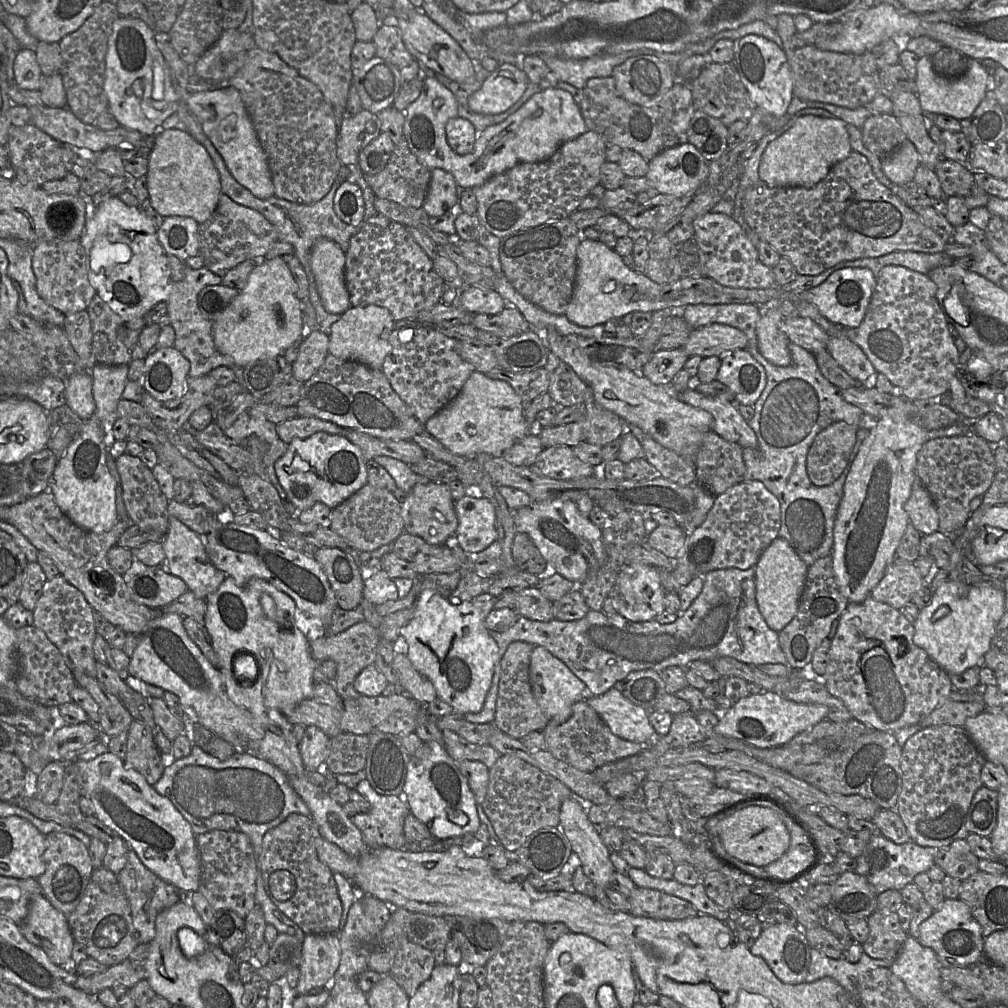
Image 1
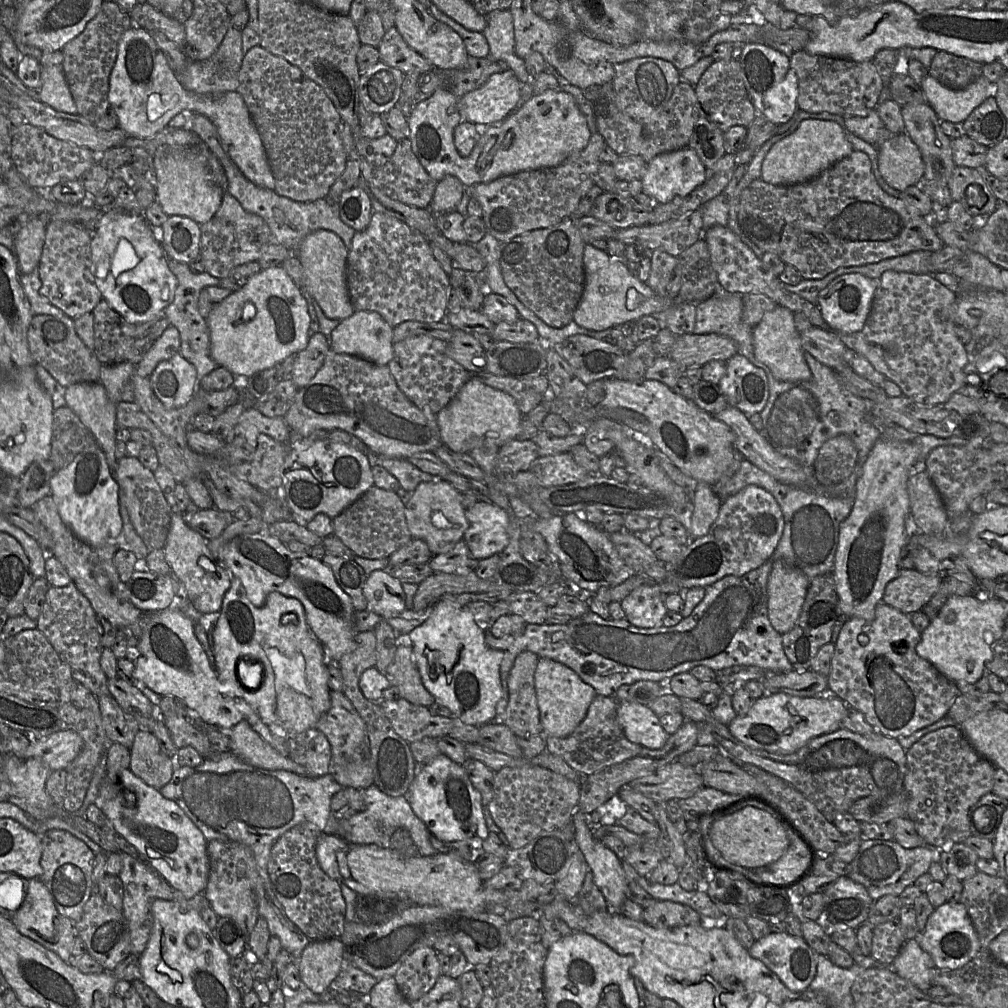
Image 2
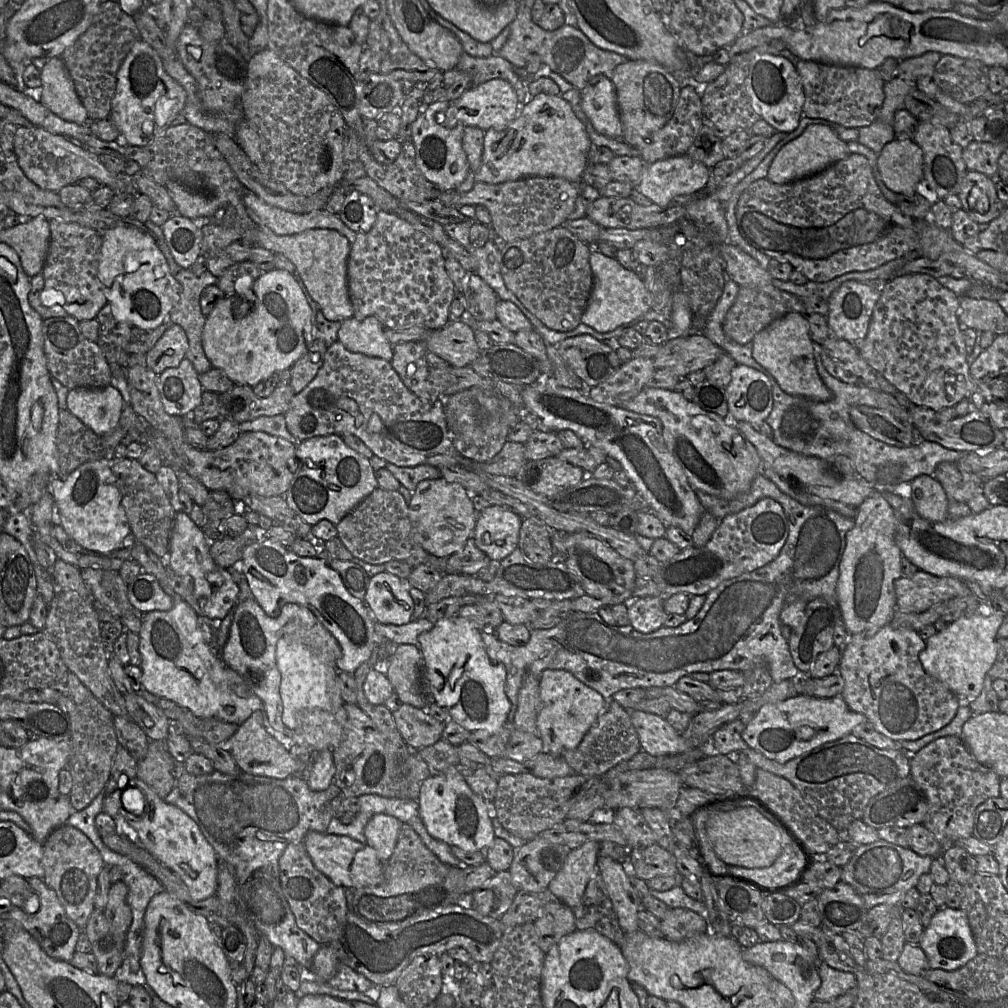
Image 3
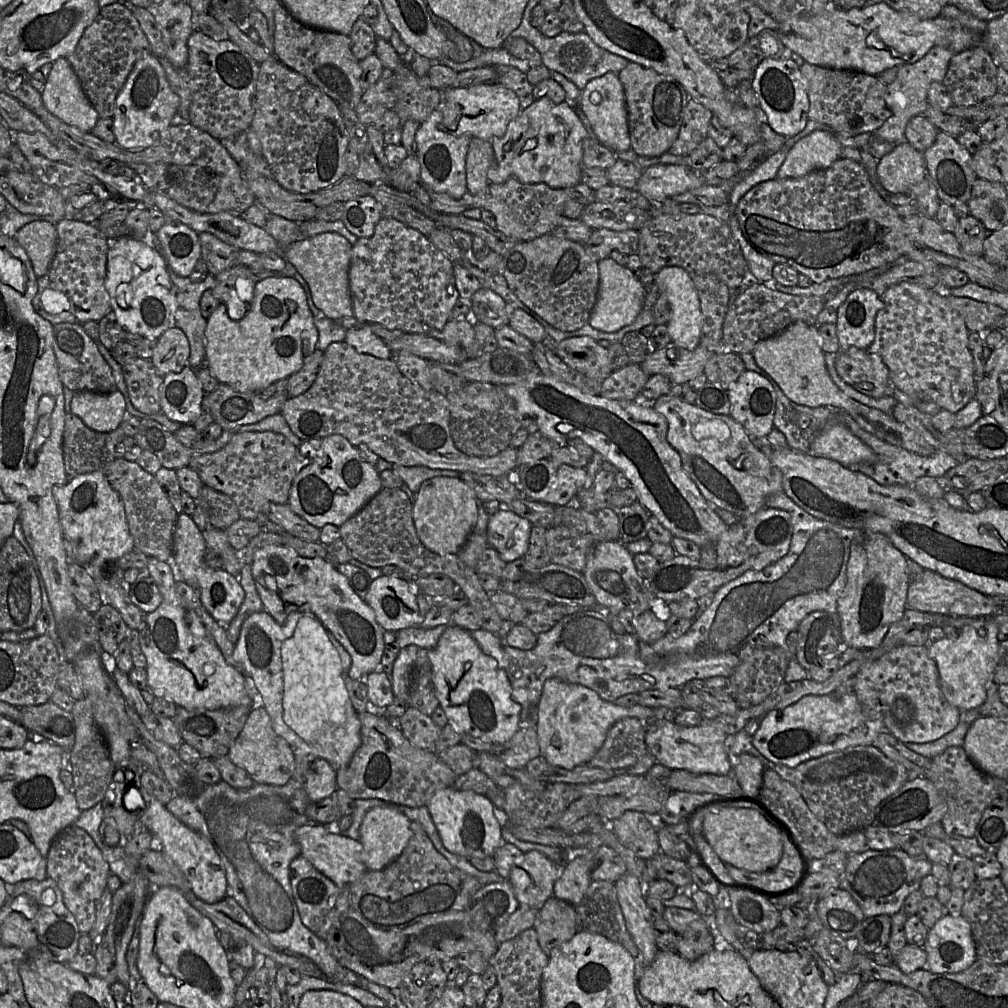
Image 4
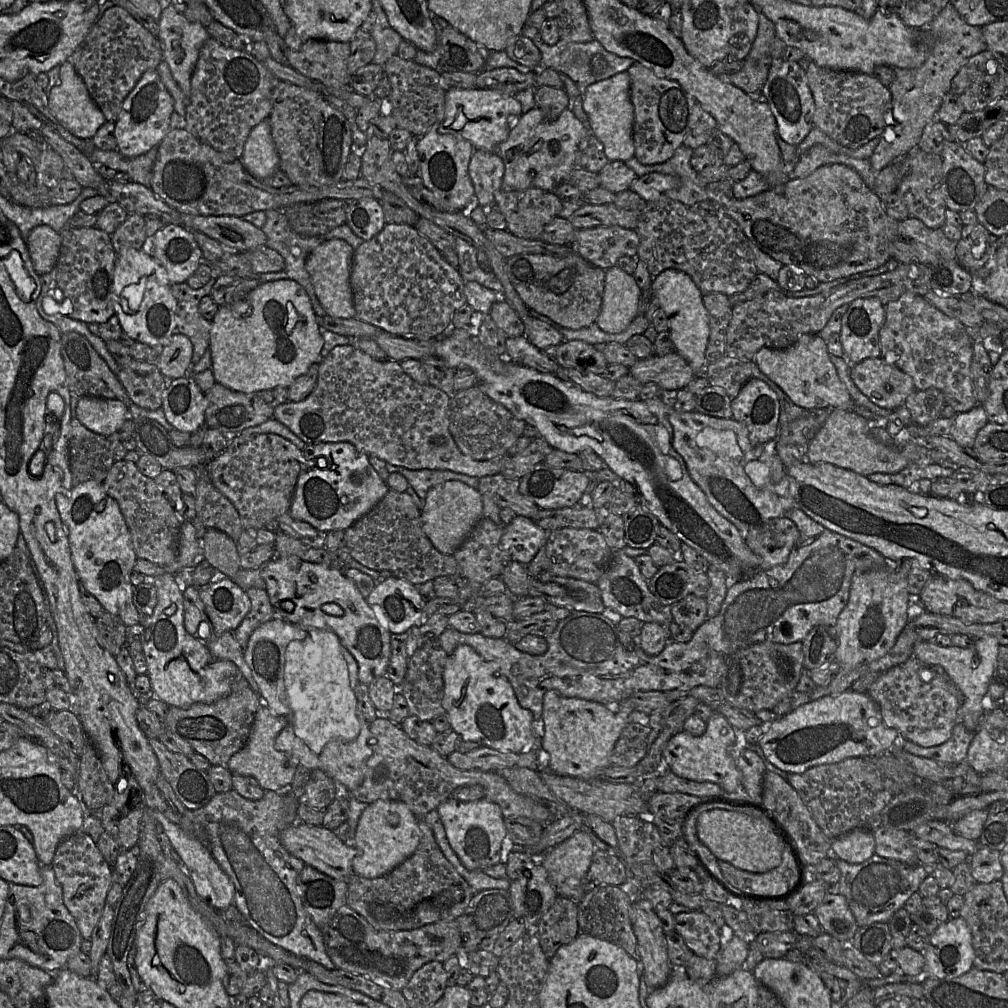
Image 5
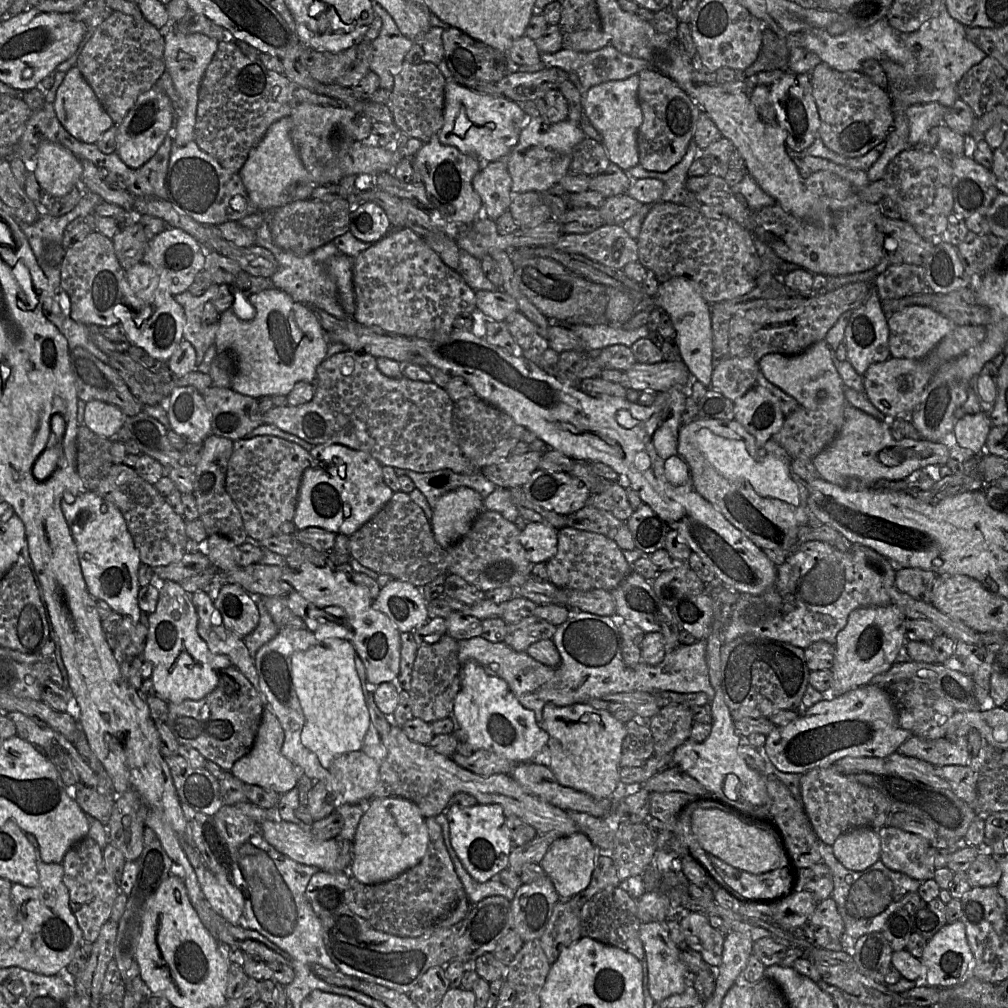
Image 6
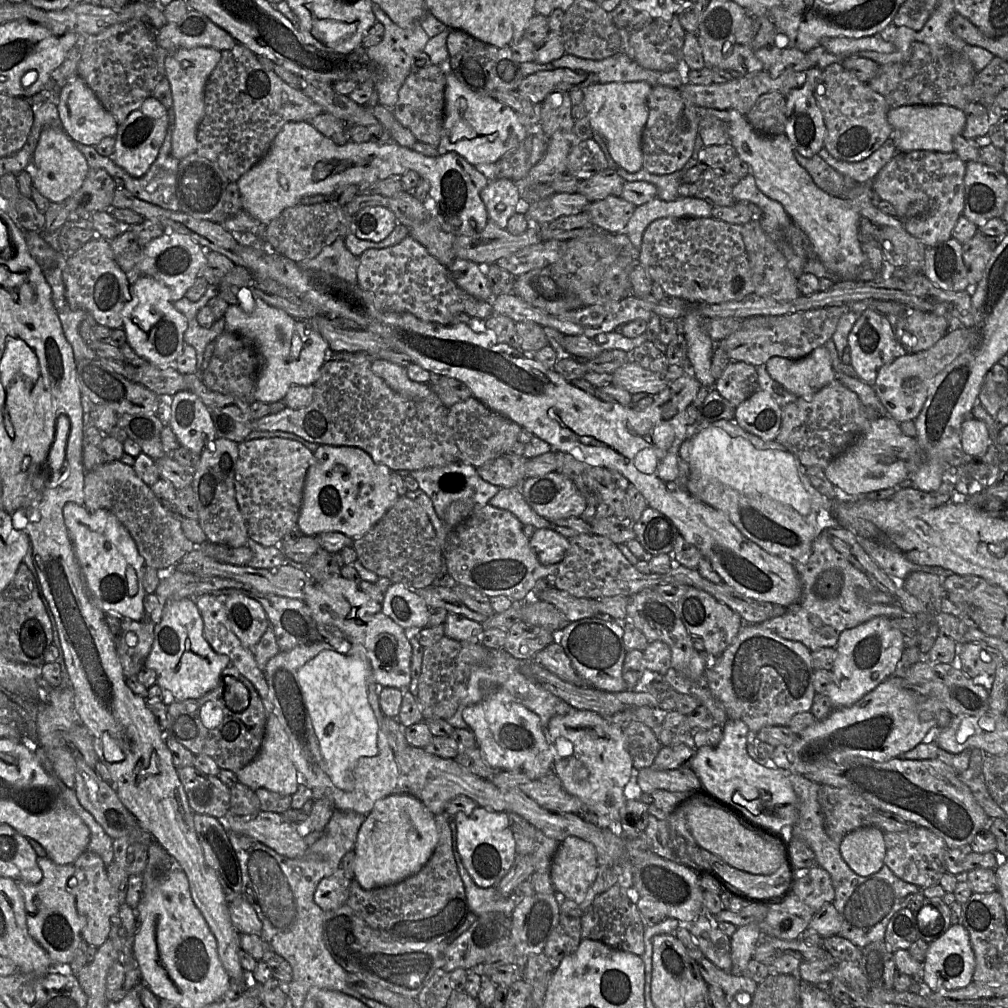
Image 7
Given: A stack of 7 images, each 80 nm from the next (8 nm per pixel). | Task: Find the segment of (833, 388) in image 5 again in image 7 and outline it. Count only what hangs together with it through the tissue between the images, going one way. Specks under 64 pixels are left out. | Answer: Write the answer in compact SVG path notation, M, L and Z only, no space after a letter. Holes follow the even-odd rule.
M826 346L798 360L772 357L765 366L773 380L801 398L812 397L837 378Z

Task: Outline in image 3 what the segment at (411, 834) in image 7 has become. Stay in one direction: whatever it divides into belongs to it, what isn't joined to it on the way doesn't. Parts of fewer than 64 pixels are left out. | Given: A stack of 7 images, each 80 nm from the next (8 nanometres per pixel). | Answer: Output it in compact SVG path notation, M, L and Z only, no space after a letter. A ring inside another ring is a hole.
M378 813L371 817L365 826L366 843L371 846L382 863L392 856L402 822L397 818Z

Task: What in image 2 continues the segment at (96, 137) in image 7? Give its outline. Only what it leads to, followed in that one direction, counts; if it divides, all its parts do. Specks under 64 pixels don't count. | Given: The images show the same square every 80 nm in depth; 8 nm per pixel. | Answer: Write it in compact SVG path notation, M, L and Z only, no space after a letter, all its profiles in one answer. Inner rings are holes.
M61 65L41 66L37 98L57 111L77 114L77 107Z

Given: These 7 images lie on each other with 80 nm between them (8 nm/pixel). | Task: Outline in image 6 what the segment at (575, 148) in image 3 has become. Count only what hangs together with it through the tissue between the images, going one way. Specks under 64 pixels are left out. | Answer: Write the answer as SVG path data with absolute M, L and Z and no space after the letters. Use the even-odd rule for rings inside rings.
M539 115L528 116L519 133L519 141L506 158L506 166L512 179L513 195L536 191L539 193L550 189L569 172L573 148L586 137L580 125L573 124L569 119L544 128Z

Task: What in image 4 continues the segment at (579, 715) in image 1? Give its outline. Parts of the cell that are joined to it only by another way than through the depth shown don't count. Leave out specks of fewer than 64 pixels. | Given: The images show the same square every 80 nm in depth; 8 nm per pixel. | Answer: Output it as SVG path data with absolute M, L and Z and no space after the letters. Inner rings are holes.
M638 718L618 720L609 729L601 748L586 764L602 769L626 771L635 765L647 750L647 726Z

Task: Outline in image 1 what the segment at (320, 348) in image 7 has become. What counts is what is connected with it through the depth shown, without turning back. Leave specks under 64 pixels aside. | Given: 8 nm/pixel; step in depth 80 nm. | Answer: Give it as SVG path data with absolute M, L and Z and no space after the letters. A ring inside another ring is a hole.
M282 258L262 259L258 262L250 273L246 286L213 321L213 338L218 351L231 356L242 367L261 358L281 355L294 342L304 338L303 305L297 297L296 282Z

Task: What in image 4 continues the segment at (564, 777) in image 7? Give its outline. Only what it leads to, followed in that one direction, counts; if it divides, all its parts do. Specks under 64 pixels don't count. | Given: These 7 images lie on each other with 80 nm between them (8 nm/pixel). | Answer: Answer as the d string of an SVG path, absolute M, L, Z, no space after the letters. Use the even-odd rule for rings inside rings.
M558 678L544 682L537 704L535 730L538 735L541 755L553 766L573 769L588 763L603 745L611 726L626 717L646 722L654 719L654 710L641 704L622 707L602 699L595 691L580 685L567 683Z

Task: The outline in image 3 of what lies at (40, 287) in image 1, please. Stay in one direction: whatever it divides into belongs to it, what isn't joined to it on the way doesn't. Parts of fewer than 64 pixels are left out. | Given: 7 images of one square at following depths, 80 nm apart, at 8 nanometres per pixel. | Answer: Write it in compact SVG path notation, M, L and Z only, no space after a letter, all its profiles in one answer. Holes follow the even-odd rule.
M50 219L50 242L42 273L46 289L54 289L65 298L63 308L77 321L96 319L99 311L108 303L98 279L98 267L101 255L102 236L94 229L75 222Z

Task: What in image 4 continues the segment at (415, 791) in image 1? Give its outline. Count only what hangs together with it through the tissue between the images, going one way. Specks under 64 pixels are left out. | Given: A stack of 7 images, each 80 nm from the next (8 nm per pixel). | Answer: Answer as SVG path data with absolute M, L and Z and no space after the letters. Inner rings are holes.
M453 786L437 791L427 806L444 846L467 859L493 857L502 844L502 828L494 814L495 805L489 798Z

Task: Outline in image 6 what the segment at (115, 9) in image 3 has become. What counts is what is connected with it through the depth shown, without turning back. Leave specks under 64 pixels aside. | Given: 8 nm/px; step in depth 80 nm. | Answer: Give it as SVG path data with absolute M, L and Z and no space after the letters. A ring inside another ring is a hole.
M109 11L80 51L75 67L93 89L102 107L118 126L138 97L153 88L165 72L164 38L144 18Z

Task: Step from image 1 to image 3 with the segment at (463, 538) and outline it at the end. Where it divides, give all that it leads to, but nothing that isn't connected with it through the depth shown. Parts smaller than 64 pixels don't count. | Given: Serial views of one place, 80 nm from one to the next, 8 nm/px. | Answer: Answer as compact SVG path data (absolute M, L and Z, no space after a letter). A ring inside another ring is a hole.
M489 506L478 512L472 539L491 560L500 563L518 547L521 523L522 518L514 512L501 506Z

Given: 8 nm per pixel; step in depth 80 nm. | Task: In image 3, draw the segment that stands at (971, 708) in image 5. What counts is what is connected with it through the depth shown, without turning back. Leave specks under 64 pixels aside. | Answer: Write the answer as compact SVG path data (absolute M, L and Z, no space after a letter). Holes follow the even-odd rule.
M998 610L990 614L961 616L926 640L926 646L919 654L922 666L962 703L972 702L981 693L985 676L997 658L997 633L1004 618L1005 614Z

